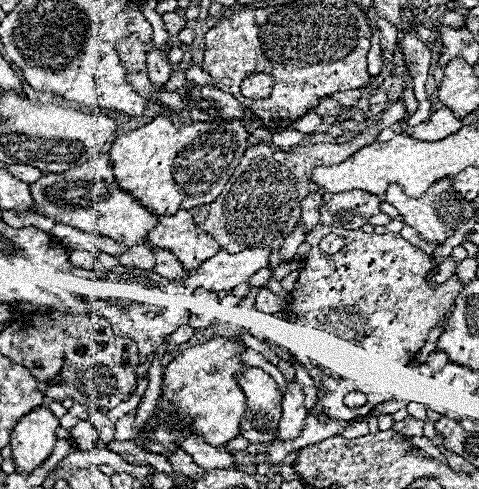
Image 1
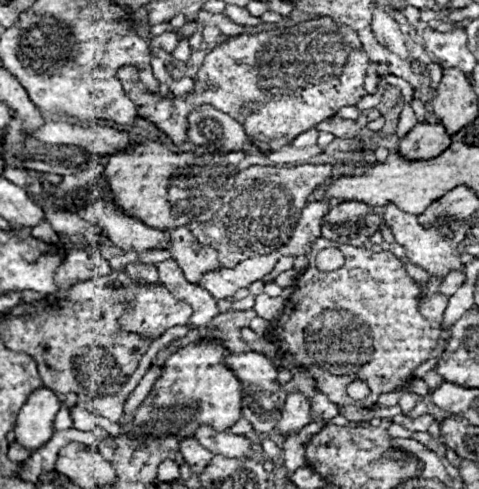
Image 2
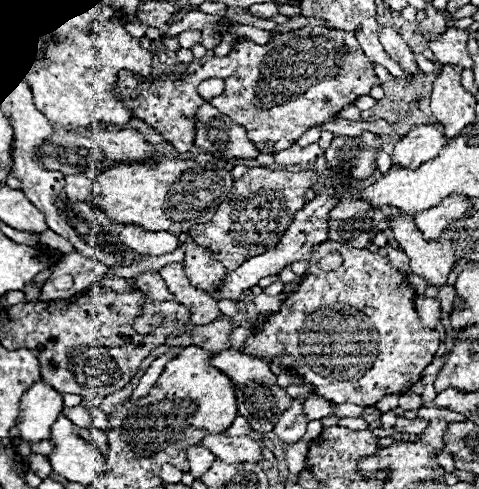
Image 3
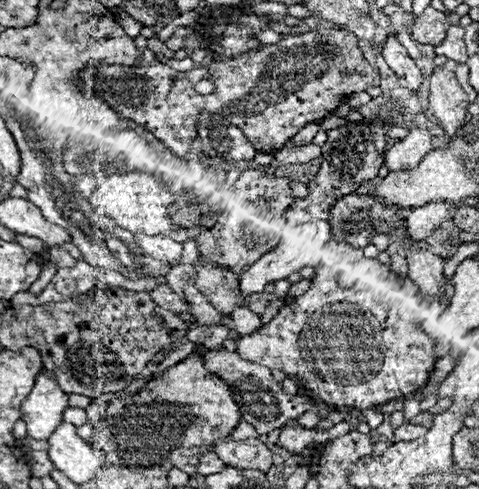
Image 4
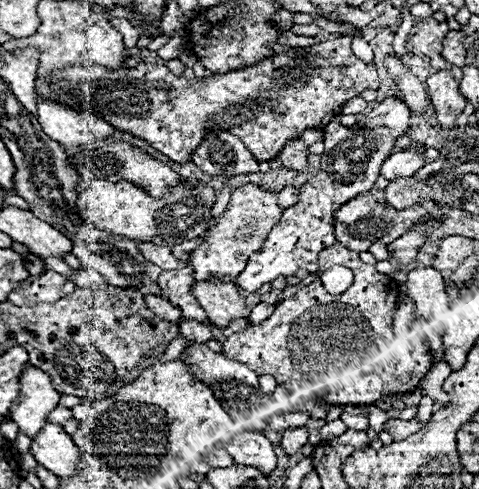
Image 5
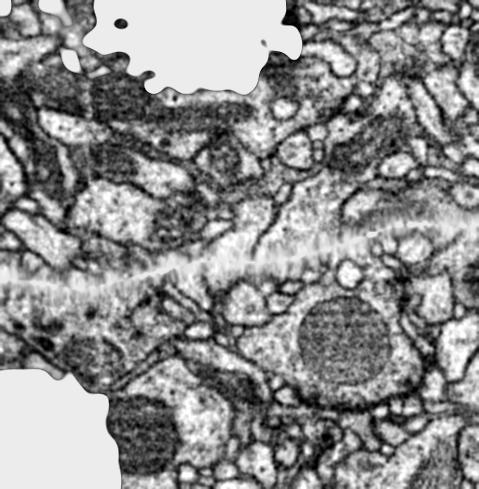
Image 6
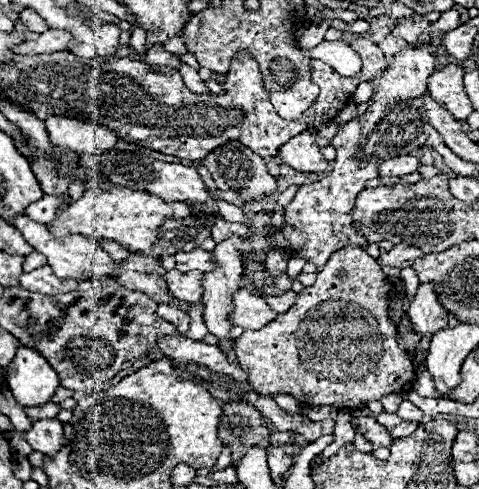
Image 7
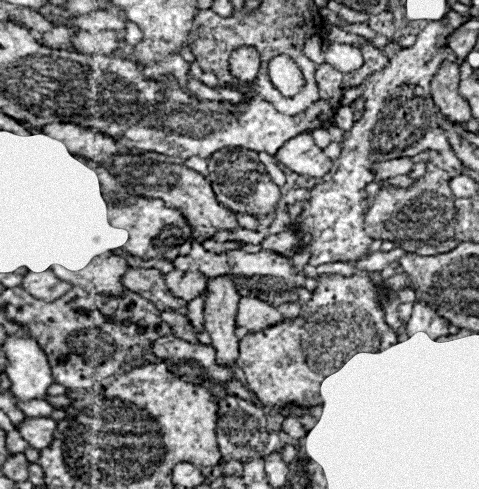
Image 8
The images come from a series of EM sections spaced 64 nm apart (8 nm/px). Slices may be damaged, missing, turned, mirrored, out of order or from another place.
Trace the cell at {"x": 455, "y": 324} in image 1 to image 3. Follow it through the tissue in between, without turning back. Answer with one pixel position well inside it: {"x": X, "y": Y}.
{"x": 474, "y": 364}

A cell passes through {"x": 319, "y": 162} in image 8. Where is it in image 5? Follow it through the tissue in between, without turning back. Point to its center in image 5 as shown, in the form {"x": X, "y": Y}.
{"x": 294, "y": 154}

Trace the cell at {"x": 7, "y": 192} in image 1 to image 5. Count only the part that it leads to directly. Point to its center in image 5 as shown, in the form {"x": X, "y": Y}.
{"x": 43, "y": 240}

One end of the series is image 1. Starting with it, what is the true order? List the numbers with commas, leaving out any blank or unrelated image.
1, 2, 3, 4, 5, 6, 7, 8

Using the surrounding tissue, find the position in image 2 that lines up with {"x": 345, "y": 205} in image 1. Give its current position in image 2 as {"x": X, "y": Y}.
{"x": 342, "y": 219}

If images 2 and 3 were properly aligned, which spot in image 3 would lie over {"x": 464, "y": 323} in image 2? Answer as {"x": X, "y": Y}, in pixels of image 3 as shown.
{"x": 464, "y": 323}

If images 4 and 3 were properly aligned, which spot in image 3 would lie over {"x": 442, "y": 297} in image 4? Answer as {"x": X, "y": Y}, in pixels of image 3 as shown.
{"x": 447, "y": 299}

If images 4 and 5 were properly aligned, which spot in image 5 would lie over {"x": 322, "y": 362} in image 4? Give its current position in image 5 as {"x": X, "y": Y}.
{"x": 312, "y": 365}

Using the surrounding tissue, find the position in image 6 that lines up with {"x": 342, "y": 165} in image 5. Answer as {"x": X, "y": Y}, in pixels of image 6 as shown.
{"x": 343, "y": 161}

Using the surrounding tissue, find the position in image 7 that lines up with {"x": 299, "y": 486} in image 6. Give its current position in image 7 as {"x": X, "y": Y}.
{"x": 294, "y": 486}

